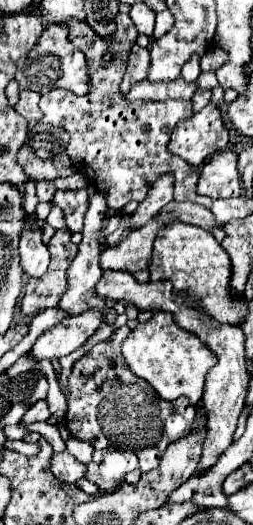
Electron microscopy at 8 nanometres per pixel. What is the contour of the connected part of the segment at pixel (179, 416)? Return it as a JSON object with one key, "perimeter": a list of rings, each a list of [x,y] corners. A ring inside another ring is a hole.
{"perimeter":[[[127,325],[115,329],[107,341],[93,345],[79,361],[75,361],[67,379],[69,395],[65,427],[71,437],[87,441],[95,449],[119,447],[135,451],[141,457],[141,473],[149,473],[159,467],[159,459],[167,445],[191,431],[195,409],[187,397],[171,403],[161,401],[141,377],[129,373],[121,355],[121,343],[129,333],[131,329]]]}

